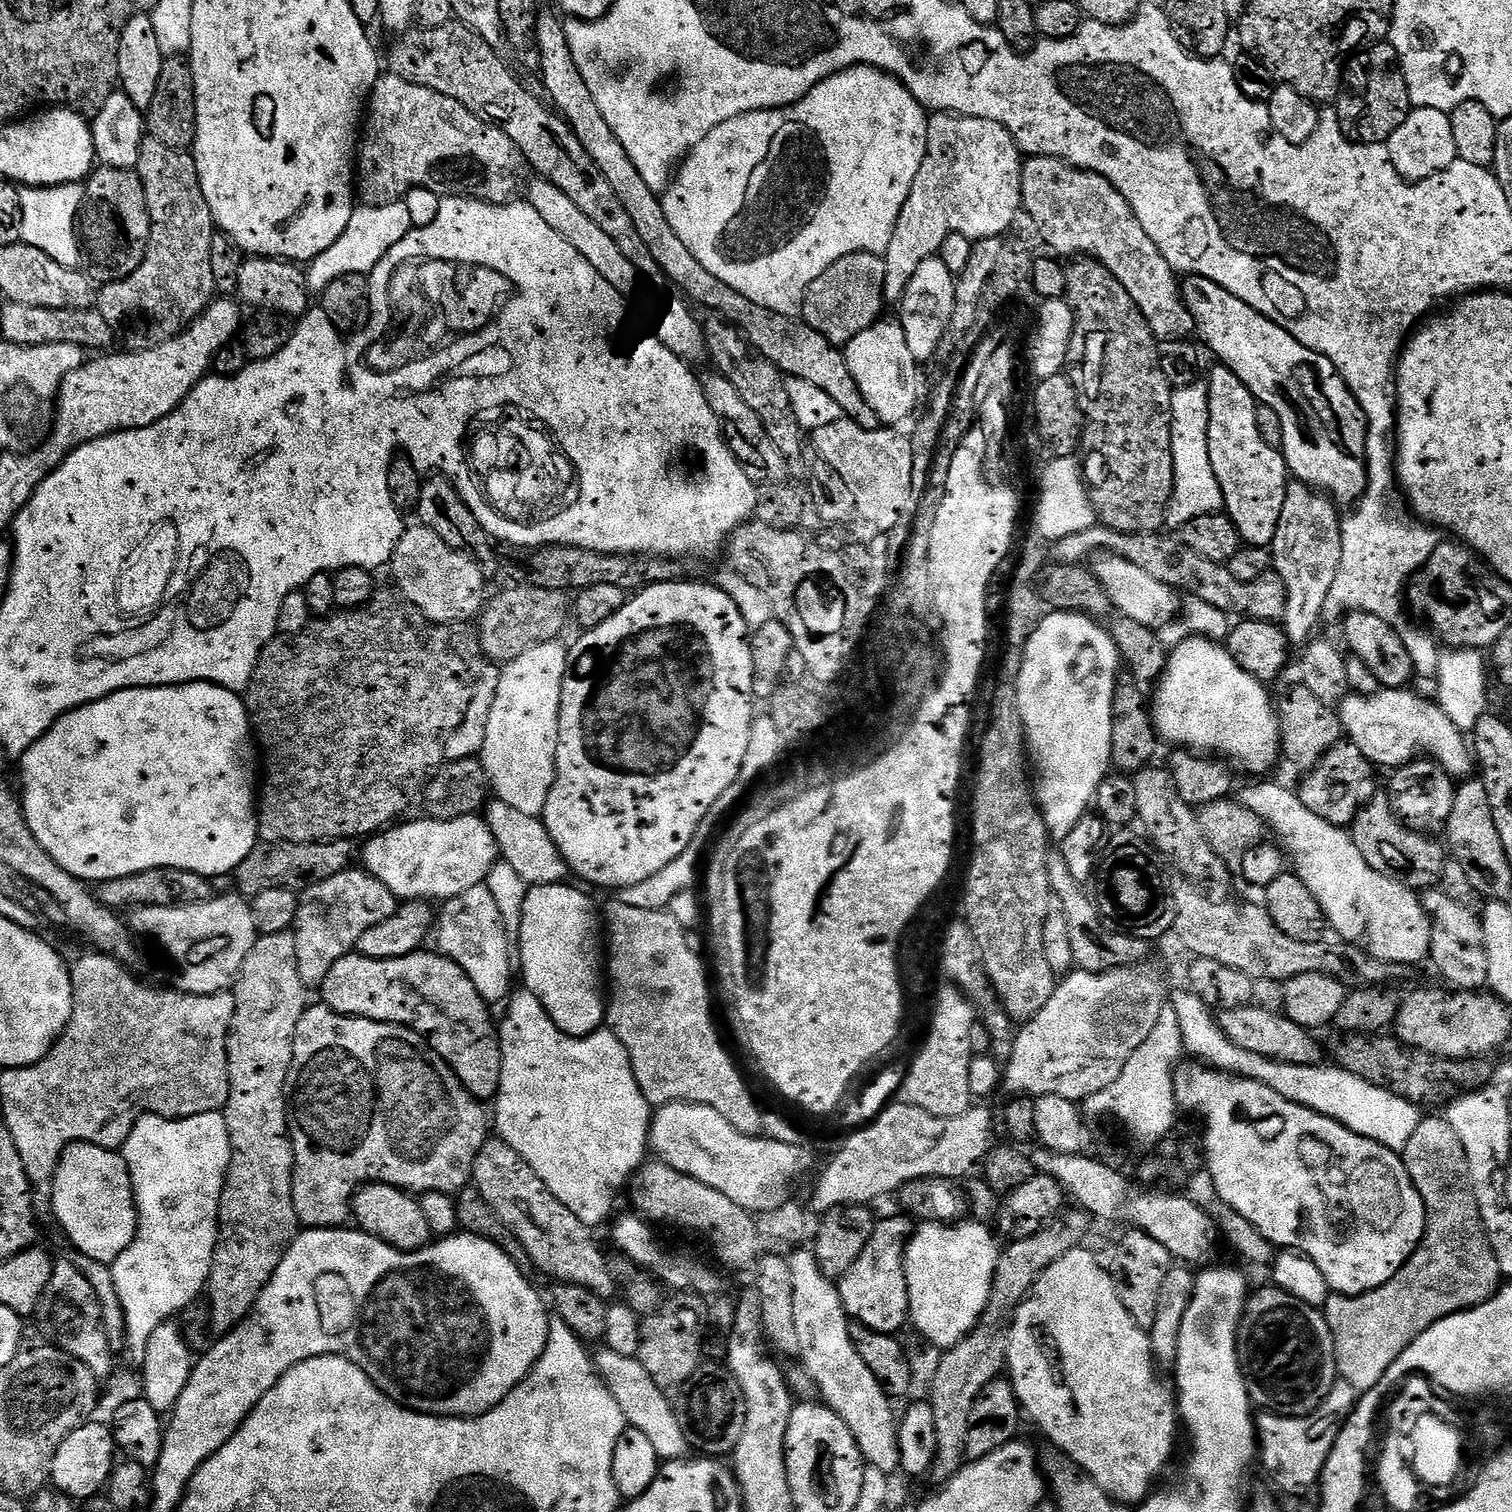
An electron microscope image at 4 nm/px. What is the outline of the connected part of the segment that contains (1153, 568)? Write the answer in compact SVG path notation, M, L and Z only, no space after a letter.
M1097 526L1062 538L1058 541L1058 548L1064 555L1061 557L1070 564L1080 564L1087 561L1084 560L1087 556L1095 557L1099 552L1126 558L1126 562L1142 566L1142 570L1146 570L1146 574L1150 574L1153 578L1158 578L1158 582L1181 593L1189 592L1187 594L1189 597L1206 602L1232 618L1283 621L1286 614L1286 586L1276 571L1269 570L1266 574L1262 574L1262 578L1254 578L1254 582L1238 582L1238 578L1230 574L1227 564L1210 562L1210 558L1194 554L1194 550L1190 550L1190 546L1186 546L1183 540L1175 535L1172 537L1163 536L1164 534L1160 530L1116 532L1113 528Z

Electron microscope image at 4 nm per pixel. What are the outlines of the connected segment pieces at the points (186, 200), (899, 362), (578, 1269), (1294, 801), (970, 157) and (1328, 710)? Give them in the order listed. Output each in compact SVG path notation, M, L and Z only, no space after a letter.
M145 138L142 154L138 154L138 166L134 169L146 194L146 206L152 219L148 249L142 266L125 280L110 282L99 289L95 307L112 328L124 335L129 349L153 348L180 335L192 321L204 313L217 295L214 270L210 267L210 242L214 235L212 211L202 194L202 182L198 178L196 157L191 151L171 148L162 142Z
M877 322L866 330L862 330L862 334L855 336L843 349L843 353L850 366L850 374L854 374L854 382L858 382L858 390L862 390L862 398L866 398L870 410L878 414L881 425L900 426L900 423L915 410L916 399L920 396L920 388L916 385L918 361L914 358L914 354L910 354L910 345L906 343L906 334L900 323L884 323Z
M489 1138L485 1142L472 1167L472 1180L474 1187L480 1191L481 1198L491 1206L492 1213L502 1221L508 1231L515 1234L518 1242L522 1242L522 1246L526 1246L526 1254L530 1254L530 1258L534 1258L537 1273L544 1275L545 1272L546 1275L553 1276L553 1281L561 1284L582 1286L586 1290L598 1294L606 1302L615 1297L612 1295L617 1295L618 1289L608 1269L605 1249L600 1249L599 1242L592 1237L593 1229L581 1222L574 1214L570 1214L570 1210L566 1206L562 1206L562 1202L558 1202L558 1198L554 1198L554 1194L550 1194L546 1182L542 1182L542 1178L538 1178L538 1174L507 1142L499 1138Z
M1260 784L1257 788L1244 788L1238 795L1239 803L1248 808L1254 814L1258 814L1261 820L1276 830L1284 839L1283 847L1290 853L1290 860L1296 863L1295 871L1306 882L1310 894L1324 908L1327 923L1336 932L1341 932L1341 937L1352 938L1352 935L1360 928L1360 916L1364 919L1364 936L1368 939L1366 951L1370 956L1377 956L1380 960L1389 960L1399 964L1419 965L1419 960L1427 961L1432 950L1432 922L1424 910L1421 897L1413 889L1397 880L1386 878L1362 858L1358 846L1352 840L1351 835L1341 825L1326 822L1326 818L1318 818L1318 814L1310 814L1306 806L1302 806L1299 795L1280 784Z
M950 112L929 115L926 158L922 158L922 166L918 166L918 178L914 178L914 186L910 186L906 206L902 206L902 214L898 214L894 238L890 238L890 246L882 253L886 266L885 301L900 301L917 266L924 260L933 259L944 239L952 232L962 234L973 242L1003 237L1003 232L1022 212L1020 179L1023 169L1022 153L1006 126L990 122L990 118L970 118Z
M1303 682L1297 683L1297 688L1290 689L1278 700L1278 719L1283 759L1288 759L1300 774L1307 774L1316 768L1324 755L1341 743L1345 735L1339 711L1333 705L1322 702L1322 698L1318 698L1318 694L1314 694L1314 690L1310 690Z

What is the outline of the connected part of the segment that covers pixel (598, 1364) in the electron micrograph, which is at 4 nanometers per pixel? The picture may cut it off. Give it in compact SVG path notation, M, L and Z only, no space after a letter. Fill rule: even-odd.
M604 1346L600 1353L595 1353L594 1367L610 1394L614 1394L618 1406L622 1406L625 1425L646 1434L661 1461L681 1459L689 1451L688 1439L686 1434L682 1434L682 1426L678 1422L678 1414L669 1393L663 1392L658 1382L650 1378L646 1366L642 1366L639 1358L614 1354L614 1350Z

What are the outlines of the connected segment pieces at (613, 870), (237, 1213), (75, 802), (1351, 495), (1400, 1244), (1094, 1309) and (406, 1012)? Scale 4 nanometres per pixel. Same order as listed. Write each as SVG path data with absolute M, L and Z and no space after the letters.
M687 578L667 580L665 584L649 584L639 589L635 595L626 600L625 604L615 614L610 618L606 618L606 622L581 631L579 634L581 636L573 642L572 648L570 644L566 652L568 661L566 662L566 674L562 682L560 729L558 730L558 750L556 751L556 777L554 778L554 786L550 790L550 798L546 798L546 806L544 807L542 819L546 830L550 834L550 838L554 838L554 846L558 846L562 858L568 863L568 869L573 877L577 876L578 879L585 880L588 884L597 884L600 888L619 890L621 888L629 888L630 886L638 886L638 882L646 882L646 878L654 878L654 874L658 874L658 870L662 870L662 866L670 866L670 862L674 862L674 858L678 858L678 854L682 854L682 850L686 850L686 846L690 846L690 842L697 839L698 833L696 831L701 831L706 814L710 814L710 806L714 806L714 802L718 802L718 797L725 792L726 786L730 786L734 782L734 778L738 778L738 774L744 765L746 754L750 750L752 743L754 743L752 734L752 722L754 719L754 711L752 712L752 704L754 705L752 694L752 683L754 682L752 642L750 630L746 626L746 622L742 618L738 606L734 606L732 599L719 586L715 583L691 584Z
M291 931L261 935L257 939L256 945L250 950L246 962L242 966L240 975L236 977L234 985L234 995L236 998L236 1009L232 1025L228 1027L228 1081L230 1082L230 1098L226 1106L222 1109L226 1130L230 1134L230 1146L232 1147L232 1157L228 1167L228 1177L222 1190L220 1199L220 1238L216 1242L214 1258L212 1259L212 1269L210 1270L207 1287L206 1300L212 1310L212 1332L217 1337L232 1332L242 1321L252 1313L252 1307L258 1302L262 1290L270 1282L274 1270L278 1270L278 1262L288 1253L288 1247L298 1235L298 1221L294 1214L294 1198L292 1197L292 1167L294 1166L294 1154L292 1153L292 1140L288 1136L288 1071L292 1065L292 1047L294 1046L294 1030L302 1018L306 1001L304 1001L306 987L302 979L298 976L298 960L295 957L295 938Z
M195 680L193 684L163 684L157 688L127 688L118 690L106 698L98 698L94 702L82 705L60 716L19 757L20 784L24 817L38 842L62 866L62 870L70 870L79 880L99 882L126 878L130 874L138 874L155 868L190 870L199 876L217 878L235 873L236 867L255 850L258 843L258 752L254 747L254 733L248 719L248 710L243 699L229 688L217 684L208 684L205 680Z
M1184 276L1180 294L1184 297L1184 305L1196 319L1199 339L1206 348L1208 343L1209 350L1217 356L1216 360L1246 384L1253 398L1260 404L1270 406L1270 410L1276 411L1278 418L1282 418L1282 453L1289 473L1311 488L1327 494L1337 505L1355 505L1368 490L1368 420L1342 374L1338 374L1334 362L1302 346L1294 334L1258 314L1254 306L1246 306L1242 298L1234 298L1230 290L1222 290L1218 282L1210 282L1210 278Z
M1181 1062L1177 1064L1174 1078L1174 1094L1176 1095L1176 1107L1188 1112L1193 1112L1196 1116L1204 1119L1202 1139L1204 1142L1204 1159L1206 1161L1207 1175L1212 1175L1212 1184L1216 1187L1216 1192L1220 1195L1219 1203L1226 1208L1238 1210L1246 1222L1254 1222L1258 1230L1262 1230L1262 1238L1266 1238L1272 1245L1280 1250L1291 1250L1307 1256L1322 1270L1322 1278L1326 1278L1329 1289L1333 1293L1341 1296L1357 1296L1363 1292L1374 1290L1398 1270L1412 1257L1414 1250L1419 1246L1420 1239L1424 1236L1426 1226L1426 1206L1422 1202L1422 1194L1414 1186L1410 1174L1406 1170L1401 1153L1392 1152L1386 1146L1374 1142L1365 1136L1359 1136L1350 1131L1346 1126L1342 1126L1336 1120L1328 1116L1318 1114L1314 1110L1304 1108L1300 1104L1291 1104L1282 1094L1270 1090L1257 1080L1249 1080L1247 1076L1238 1076L1230 1072L1221 1072L1203 1062Z
M1081 1246L1062 1254L1058 1262L1054 1262L1036 1279L1036 1285L1020 1304L1018 1314L1014 1318L1014 1326L1010 1334L1010 1346L1008 1347L1008 1362L1006 1365L1007 1379L1012 1381L1014 1394L1018 1398L1023 1415L1028 1416L1048 1435L1048 1440L1065 1456L1070 1457L1078 1467L1087 1474L1102 1490L1113 1500L1121 1505L1133 1504L1139 1506L1152 1495L1157 1487L1156 1479L1168 1468L1172 1455L1176 1452L1176 1431L1181 1431L1182 1421L1178 1411L1178 1397L1173 1385L1168 1384L1159 1376L1158 1365L1155 1356L1152 1355L1152 1343L1148 1332L1130 1318L1126 1306L1122 1306L1122 1298L1118 1298L1116 1282L1111 1271L1108 1272L1096 1261L1092 1252L1087 1252L1087 1247Z
M417 950L385 960L366 958L359 954L340 957L319 985L319 999L339 1016L361 1016L374 1022L400 1024L403 1028L414 1030L452 1067L462 1086L466 1086L475 1100L495 1101L502 1080L502 1050L498 1024L491 1018L489 1003L482 998L482 994L478 994L474 982L470 982L470 974L466 974L458 962L436 950L424 951Z

